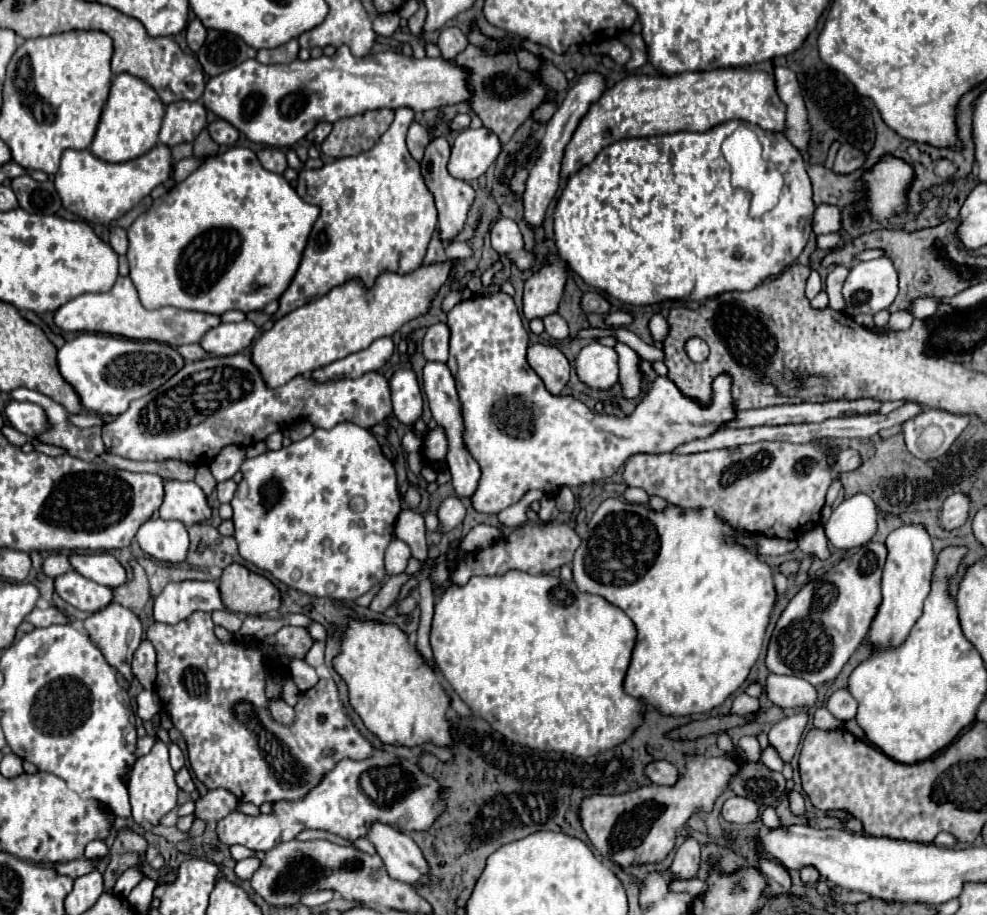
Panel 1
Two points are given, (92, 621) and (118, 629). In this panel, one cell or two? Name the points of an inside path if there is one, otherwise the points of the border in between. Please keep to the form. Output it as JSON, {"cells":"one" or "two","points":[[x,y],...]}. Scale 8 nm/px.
{"cells":"one","points":[[117,621]]}

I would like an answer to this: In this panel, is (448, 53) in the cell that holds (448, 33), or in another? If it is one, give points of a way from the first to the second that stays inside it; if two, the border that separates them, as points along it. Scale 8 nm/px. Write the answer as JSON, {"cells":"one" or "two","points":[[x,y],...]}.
{"cells":"one","points":[[444,43]]}

